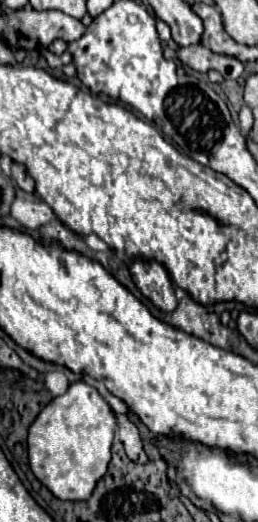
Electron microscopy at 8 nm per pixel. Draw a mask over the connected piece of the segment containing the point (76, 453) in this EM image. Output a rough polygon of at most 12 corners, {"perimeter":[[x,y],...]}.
{"perimeter":[[84,380],[28,430],[34,476],[86,500],[106,474],[116,416]]}

